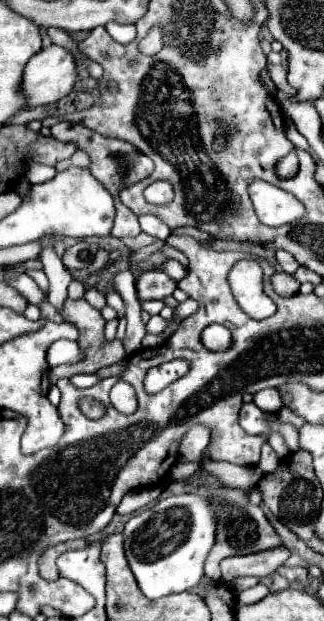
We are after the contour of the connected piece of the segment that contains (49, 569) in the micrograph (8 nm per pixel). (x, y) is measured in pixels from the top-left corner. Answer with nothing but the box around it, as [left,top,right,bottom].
[38,539,88,581]

